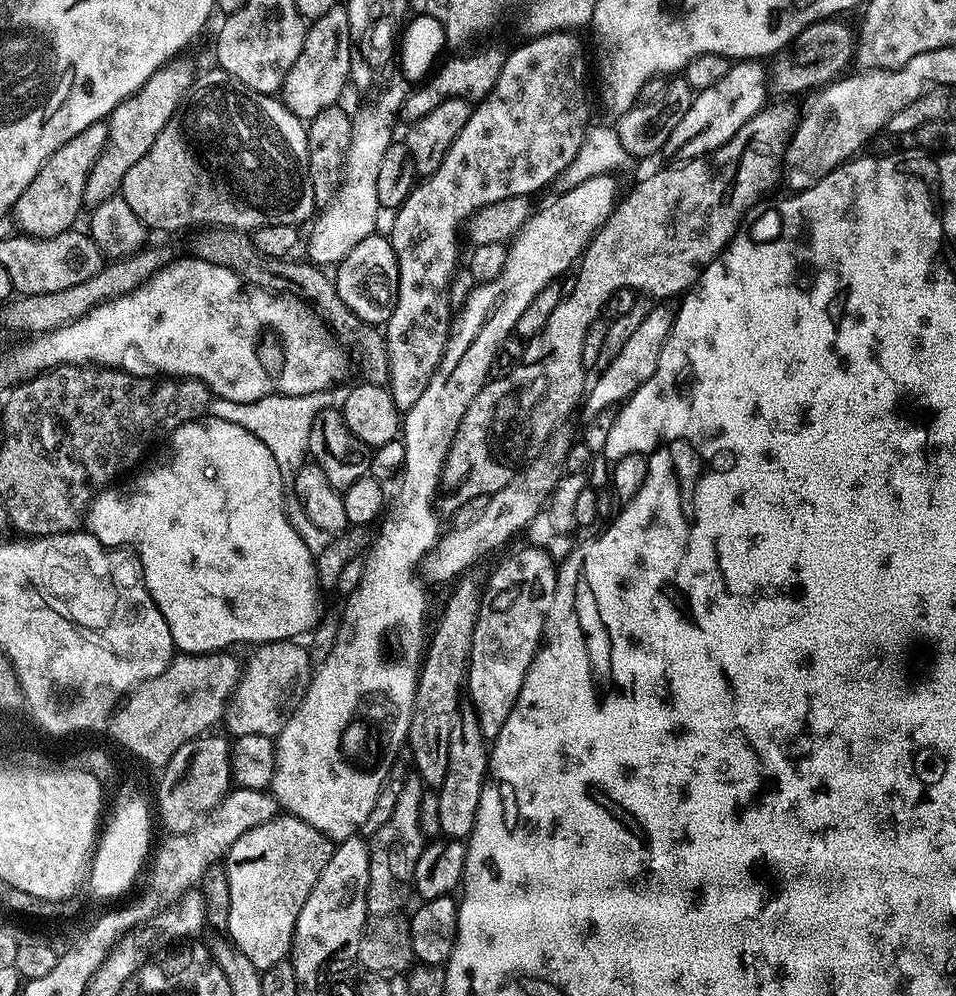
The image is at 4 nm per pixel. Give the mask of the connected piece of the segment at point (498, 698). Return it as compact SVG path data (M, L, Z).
M523 547L513 556L506 557L483 585L484 596L480 600L478 622L474 626L472 639L472 653L468 659L466 696L467 699L468 696L472 699L471 711L476 713L480 733L488 742L495 741L497 734L502 730L502 722L506 722L506 718L510 718L510 710L514 710L518 690L522 690L522 682L526 678L526 670L530 670L530 662L536 657L536 650L542 643L550 602L554 602L557 565L552 557L540 548Z

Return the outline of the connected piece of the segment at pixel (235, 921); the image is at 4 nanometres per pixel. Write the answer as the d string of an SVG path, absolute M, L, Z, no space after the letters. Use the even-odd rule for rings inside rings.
M278 814L270 822L262 822L262 826L246 830L246 834L242 834L242 838L238 838L234 846L230 846L226 857L230 892L227 935L232 936L230 940L235 951L245 955L259 970L282 962L291 953L292 935L298 922L298 914L302 914L302 905L306 903L306 898L310 898L314 882L318 882L322 870L326 870L326 862L330 862L333 847L333 841L317 828L287 814Z

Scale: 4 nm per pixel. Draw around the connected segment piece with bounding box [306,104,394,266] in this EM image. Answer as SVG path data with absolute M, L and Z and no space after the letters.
M388 104L364 108L352 116L352 137L344 164L344 179L335 200L330 201L328 207L311 221L312 233L306 236L307 259L311 263L317 266L339 265L346 254L350 254L350 250L362 242L362 238L377 231L376 219L382 215L378 202L378 170L382 167L386 150L394 143L391 116L392 108Z

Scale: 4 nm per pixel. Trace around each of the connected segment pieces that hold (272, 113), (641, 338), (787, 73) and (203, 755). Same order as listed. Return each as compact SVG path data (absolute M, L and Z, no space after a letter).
M219 70L201 71L197 75L195 87L186 97L186 103L177 108L176 113L166 122L162 134L158 134L158 138L154 138L154 146L150 146L150 150L146 154L142 154L142 158L138 158L138 162L134 162L134 166L130 166L126 178L122 178L119 195L124 197L126 206L130 206L130 210L134 210L134 214L138 214L145 229L157 228L160 232L176 232L179 228L196 228L199 224L212 224L208 226L216 230L252 234L262 226L303 225L303 220L305 222L311 221L317 211L314 190L310 186L310 170L308 169L308 129L305 121L298 119L285 106L283 99L277 98L275 95L264 96L261 92L250 90L246 86L242 86L242 82L238 82L225 72Z
M649 307L646 318L639 325L639 329L626 341L626 346L615 355L614 362L606 369L598 372L597 380L591 381L590 387L587 389L586 395L582 400L582 412L586 417L593 418L600 412L608 409L615 409L617 406L629 400L638 390L638 386L642 386L642 382L646 382L650 378L650 374L654 374L654 370L658 370L658 354L662 354L662 346L666 342L666 338L672 329L673 309Z
M829 18L817 24L808 24L787 48L781 48L776 53L770 64L770 88L773 93L781 92L784 96L796 96L799 92L808 94L840 79L849 71L848 63L853 63L858 40L853 29L851 32L842 21L840 18Z
M205 734L186 742L159 773L160 785L156 788L156 794L154 793L154 808L158 813L159 823L161 820L169 828L169 833L191 832L205 814L219 807L233 787L233 745L227 735L212 735L216 734Z

